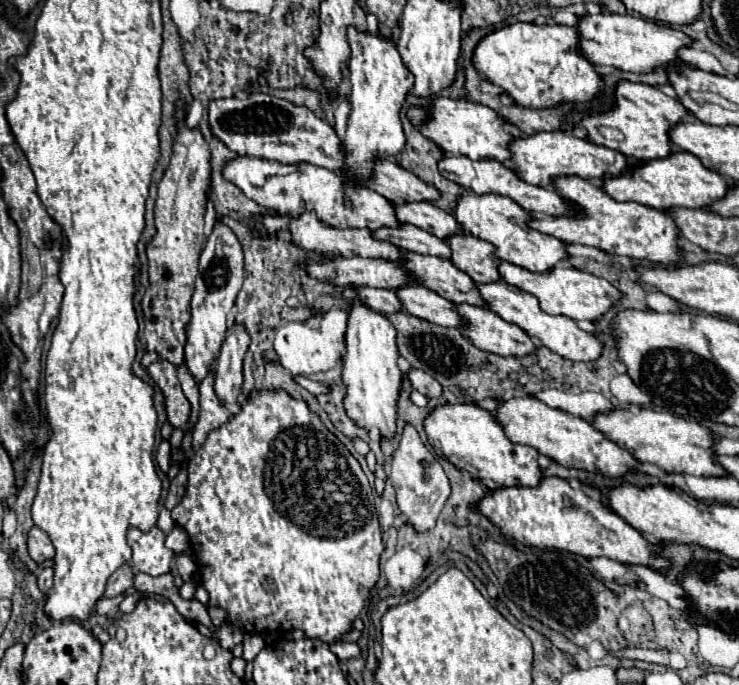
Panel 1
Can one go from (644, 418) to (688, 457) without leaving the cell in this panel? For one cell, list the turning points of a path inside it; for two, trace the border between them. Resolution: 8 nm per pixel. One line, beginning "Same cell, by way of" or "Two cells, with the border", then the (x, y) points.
Same cell, by way of (662, 439)

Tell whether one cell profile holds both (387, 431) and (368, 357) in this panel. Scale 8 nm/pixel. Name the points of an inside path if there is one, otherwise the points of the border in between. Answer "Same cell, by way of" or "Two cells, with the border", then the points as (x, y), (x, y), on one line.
Same cell, by way of (379, 418)

